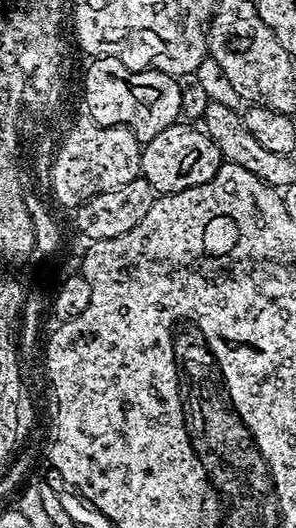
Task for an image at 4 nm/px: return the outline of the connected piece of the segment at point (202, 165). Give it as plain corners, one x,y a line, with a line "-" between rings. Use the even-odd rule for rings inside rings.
178,121
163,129
163,133
155,133
155,137
144,140
140,178
148,181
157,195
170,195
211,181
222,162
221,150
205,130
200,126

